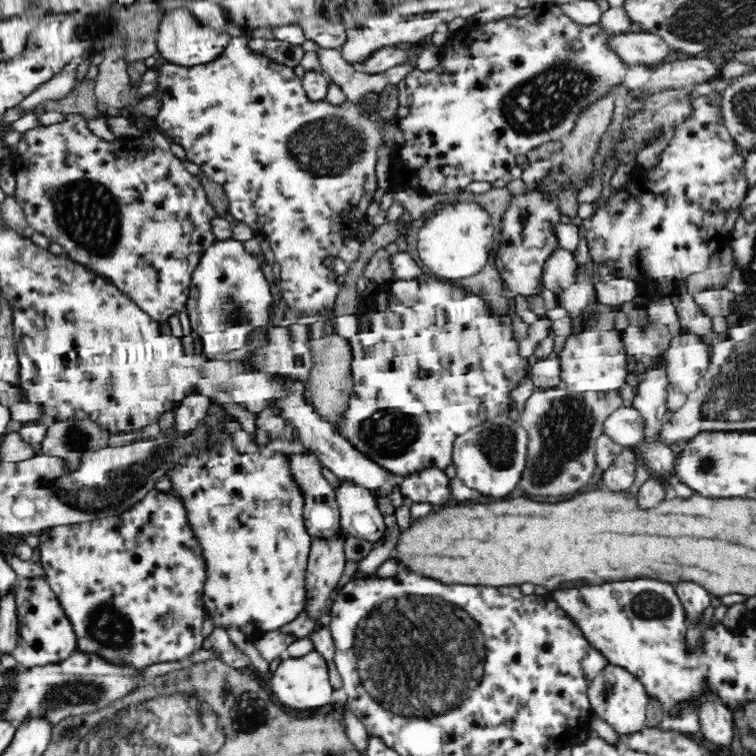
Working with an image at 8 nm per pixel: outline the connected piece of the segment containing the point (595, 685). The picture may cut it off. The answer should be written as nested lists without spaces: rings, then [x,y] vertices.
[[[609,662],[604,670],[595,676],[588,694],[592,710],[603,716],[612,726],[615,726],[617,733],[626,733],[636,732],[636,730],[644,727],[646,710],[650,704],[646,692],[647,690],[644,689],[636,675],[628,672],[623,666],[616,666]]]

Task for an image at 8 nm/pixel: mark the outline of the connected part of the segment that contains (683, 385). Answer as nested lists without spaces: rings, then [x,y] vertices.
[[[683,326],[669,341],[665,375],[676,390],[689,396],[707,373],[713,342],[710,336],[689,332]]]

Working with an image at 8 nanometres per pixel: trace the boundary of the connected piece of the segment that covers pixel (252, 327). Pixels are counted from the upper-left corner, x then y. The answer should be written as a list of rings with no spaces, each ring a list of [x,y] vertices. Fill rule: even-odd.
[[[235,239],[217,240],[204,251],[189,282],[184,310],[191,330],[202,340],[204,356],[234,352],[272,324],[272,284],[262,272],[261,261],[261,256],[251,255]]]

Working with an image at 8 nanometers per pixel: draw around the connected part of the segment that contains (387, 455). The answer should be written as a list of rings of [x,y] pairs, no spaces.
[[[421,276],[417,279],[398,279],[392,284],[381,286],[374,294],[377,302],[376,311],[367,310],[357,317],[359,323],[356,334],[351,337],[352,350],[355,353],[355,360],[352,361],[353,387],[349,392],[348,403],[344,410],[336,414],[332,426],[334,432],[338,433],[344,440],[350,442],[352,446],[360,451],[367,459],[376,462],[376,465],[393,472],[394,475],[410,478],[412,474],[418,474],[424,469],[445,470],[453,464],[453,450],[455,440],[474,426],[478,426],[490,417],[498,414],[507,414],[514,403],[510,398],[514,396],[514,391],[521,384],[526,374],[529,374],[527,364],[523,364],[518,357],[518,342],[515,340],[511,317],[494,315],[486,306],[484,300],[479,295],[471,295],[463,286],[457,282],[442,280],[441,278]]]

